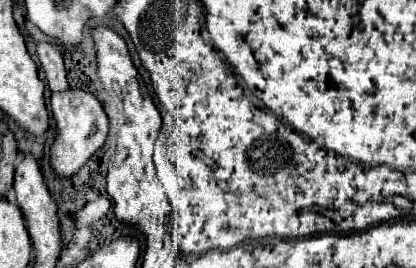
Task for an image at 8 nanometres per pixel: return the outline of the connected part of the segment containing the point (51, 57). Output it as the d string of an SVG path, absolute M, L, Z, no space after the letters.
M39 42L37 44L37 58L45 70L47 84L49 88L55 90L67 90L67 76L65 76L65 66L63 66L63 54L61 48L53 42Z

